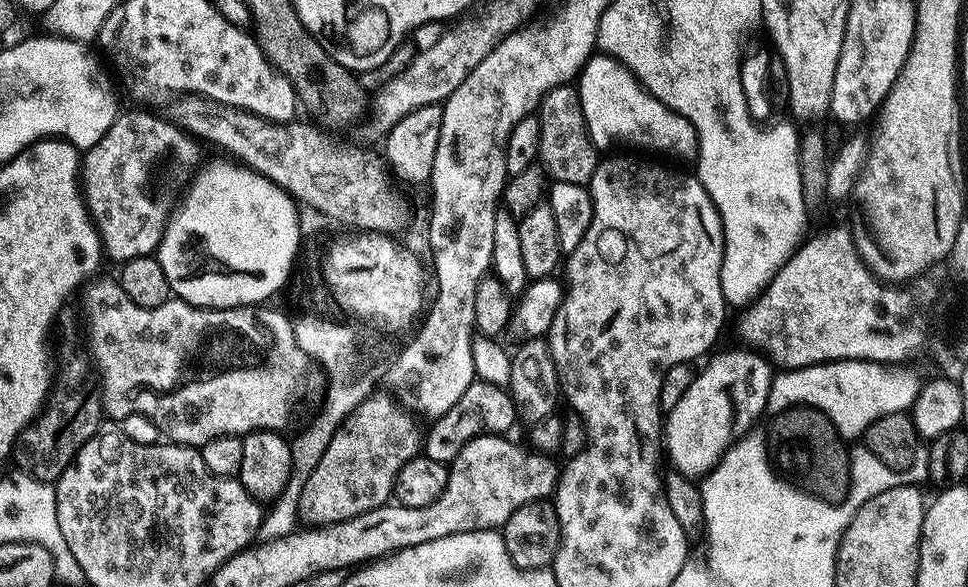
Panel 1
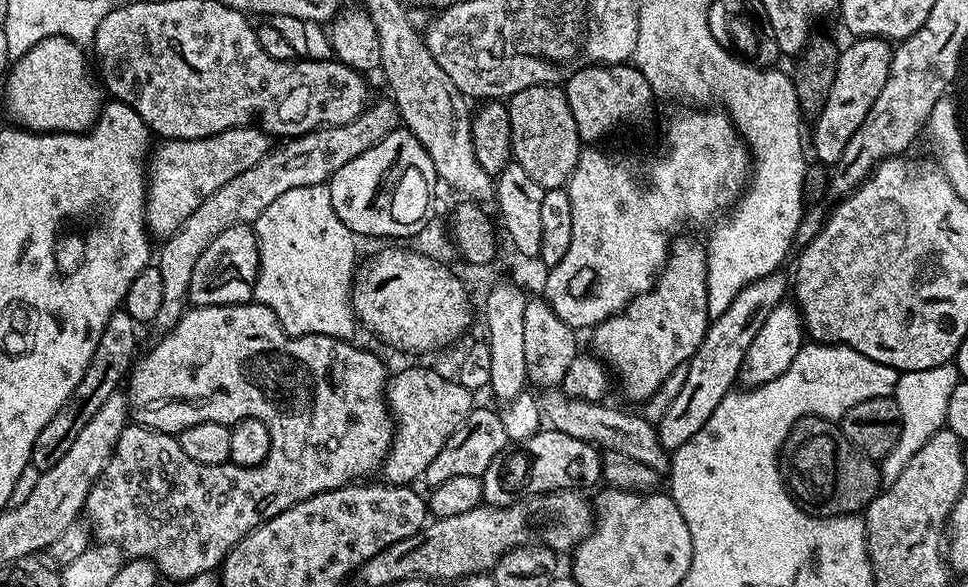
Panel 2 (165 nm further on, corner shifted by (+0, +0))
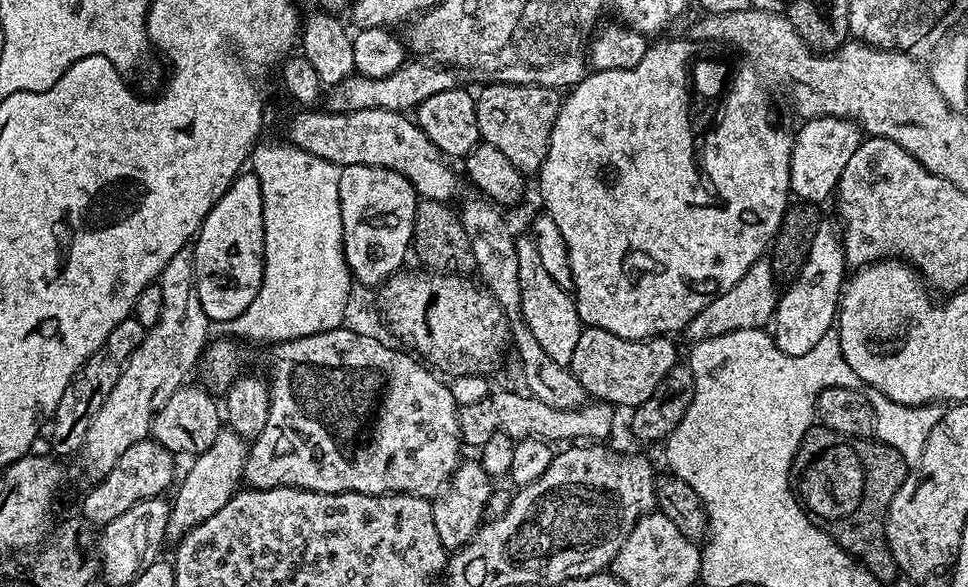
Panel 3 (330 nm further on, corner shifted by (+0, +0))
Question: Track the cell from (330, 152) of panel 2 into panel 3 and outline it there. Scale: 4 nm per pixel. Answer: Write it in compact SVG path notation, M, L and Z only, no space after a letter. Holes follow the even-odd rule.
M191 251L174 254L160 272L158 283L162 290L162 318L145 331L140 345L125 360L114 390L110 390L106 402L102 402L102 410L94 414L90 430L86 430L84 445L80 447L78 461L89 481L95 482L110 474L114 462L118 462L134 442L149 439L154 414L170 394L181 388L192 367L195 364L197 367L205 355L210 321L198 298Z

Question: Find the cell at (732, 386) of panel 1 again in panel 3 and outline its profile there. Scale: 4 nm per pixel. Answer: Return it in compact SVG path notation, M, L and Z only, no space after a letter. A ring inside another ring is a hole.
M821 219L818 234L814 234L814 246L802 266L802 270L791 281L788 289L779 293L774 323L770 335L775 340L778 350L787 356L801 356L814 350L822 339L822 334L833 331L840 311L840 297L846 283L846 261L844 259L844 242L839 223Z

